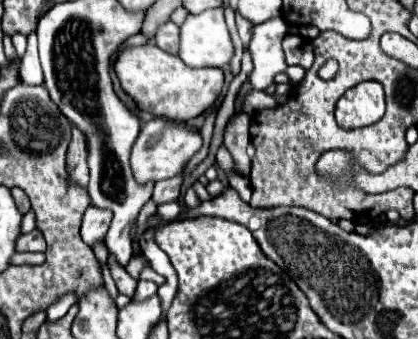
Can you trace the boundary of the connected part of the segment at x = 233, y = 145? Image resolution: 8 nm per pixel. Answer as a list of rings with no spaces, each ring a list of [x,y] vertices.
[[[242,113],[242,119],[232,121],[226,135],[224,135],[224,147],[232,153],[236,167],[242,175],[250,173],[250,157],[246,155],[246,145],[250,141],[248,125],[250,125],[250,117],[246,113]]]

